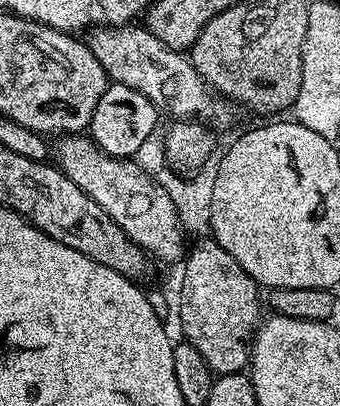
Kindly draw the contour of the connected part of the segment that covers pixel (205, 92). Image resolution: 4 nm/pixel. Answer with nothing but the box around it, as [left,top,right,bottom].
[85,25,236,129]

